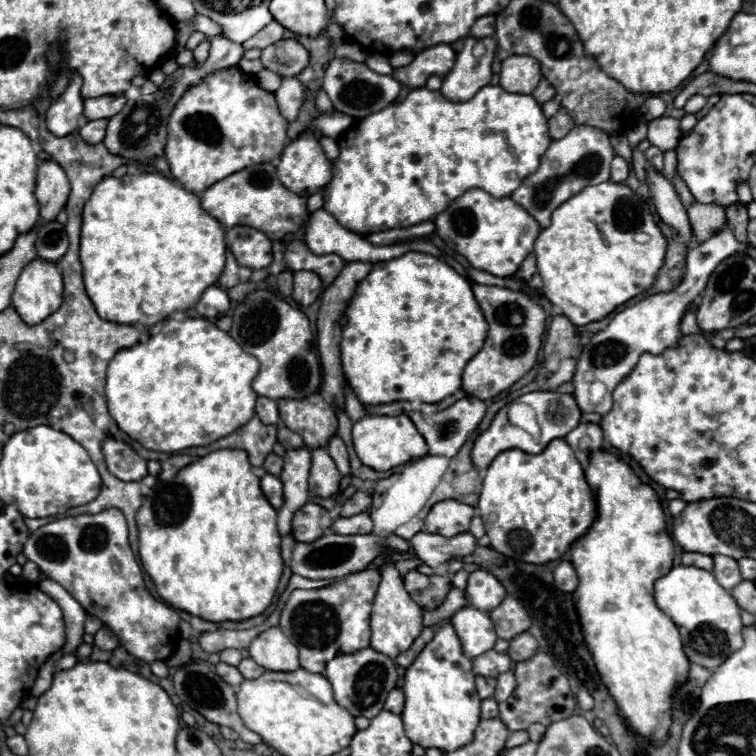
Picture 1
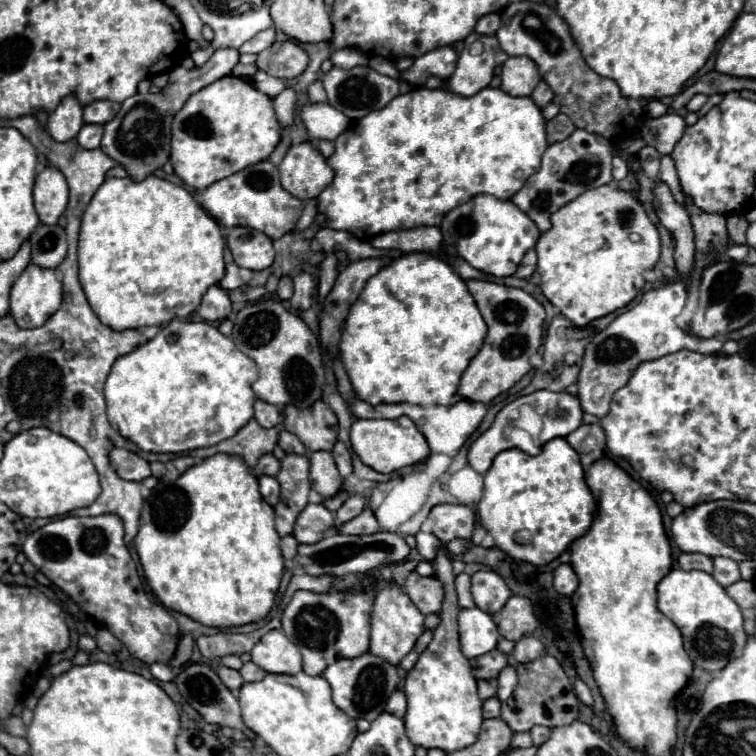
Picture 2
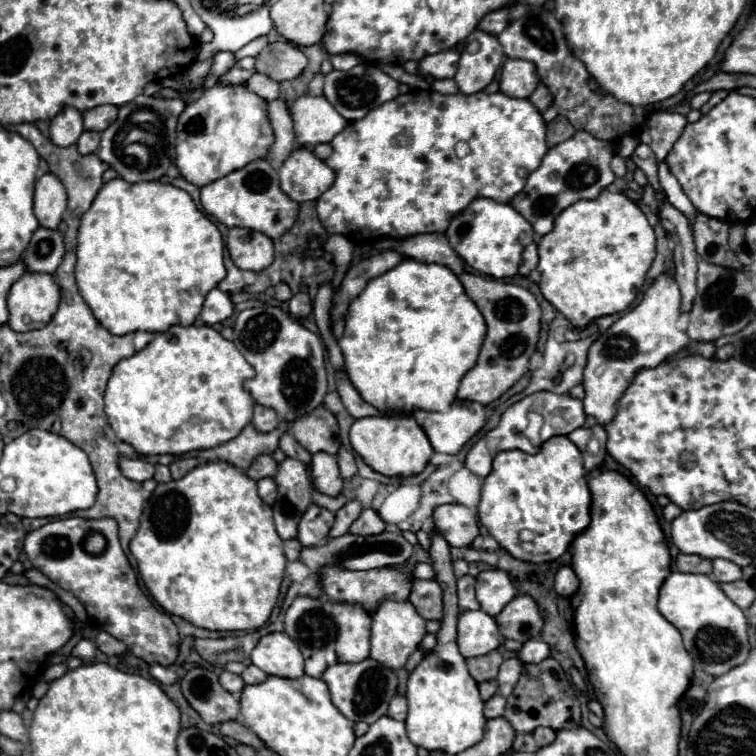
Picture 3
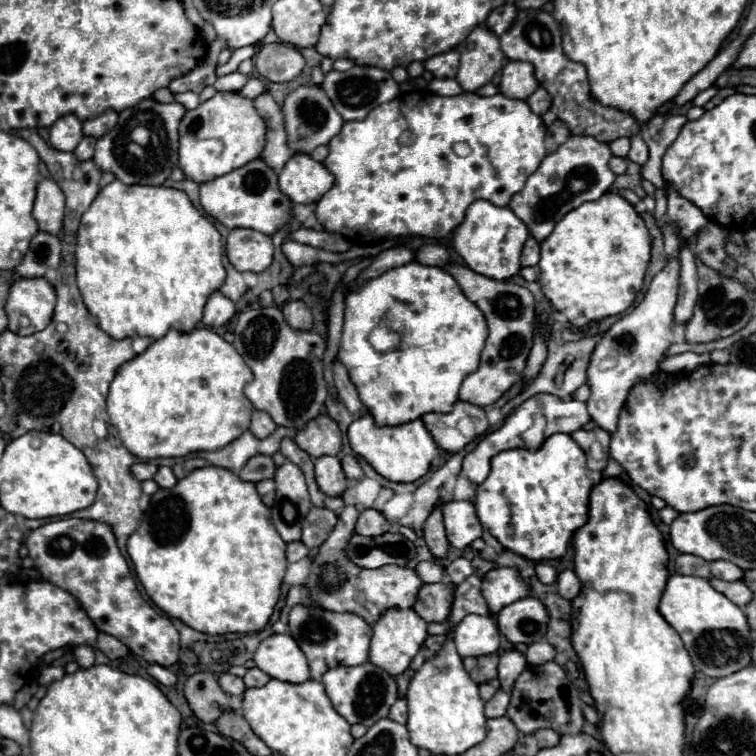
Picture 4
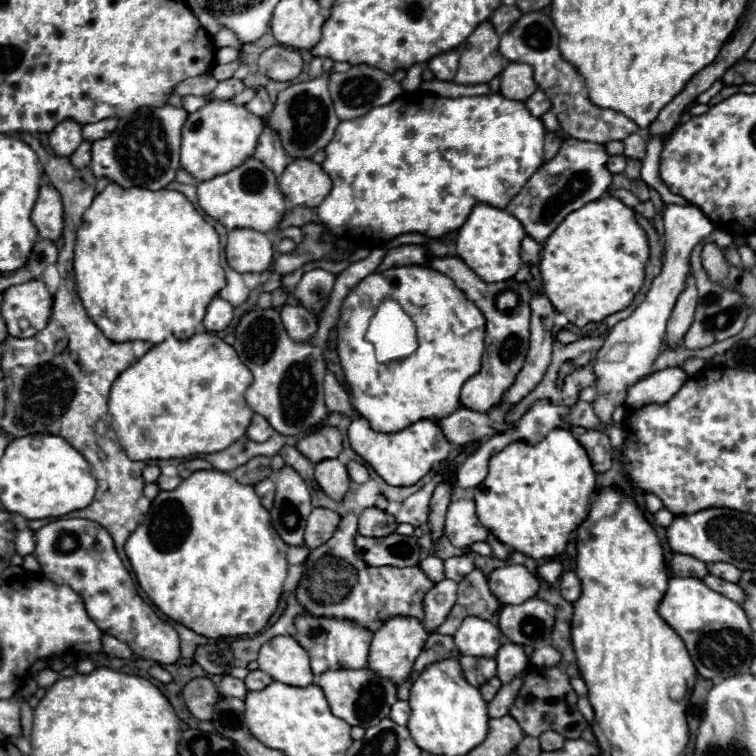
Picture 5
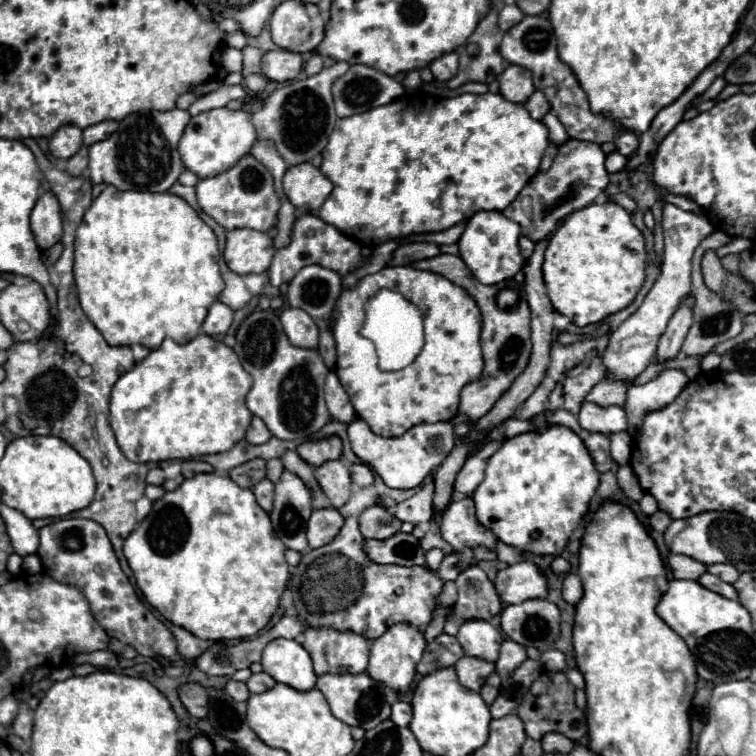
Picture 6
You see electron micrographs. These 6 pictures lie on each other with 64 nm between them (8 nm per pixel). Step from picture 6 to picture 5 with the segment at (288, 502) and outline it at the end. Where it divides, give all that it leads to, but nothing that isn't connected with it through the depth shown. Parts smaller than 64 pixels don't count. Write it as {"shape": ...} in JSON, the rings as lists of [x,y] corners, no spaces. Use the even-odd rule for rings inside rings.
{"shape":[[[290,466],[272,474],[272,482],[276,484],[276,498],[270,516],[278,536],[288,546],[304,546],[304,528],[312,512],[310,490]]]}

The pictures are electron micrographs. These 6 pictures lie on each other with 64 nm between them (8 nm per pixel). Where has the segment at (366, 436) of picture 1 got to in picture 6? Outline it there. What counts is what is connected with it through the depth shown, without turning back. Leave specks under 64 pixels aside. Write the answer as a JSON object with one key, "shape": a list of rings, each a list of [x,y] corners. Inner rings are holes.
{"shape":[[[356,418],[348,424],[348,440],[352,452],[368,464],[390,488],[416,488],[422,480],[440,466],[440,462],[450,454],[454,448],[454,426],[450,422],[436,422],[436,424],[418,424],[410,428],[400,438],[384,438],[374,434],[362,418]]]}

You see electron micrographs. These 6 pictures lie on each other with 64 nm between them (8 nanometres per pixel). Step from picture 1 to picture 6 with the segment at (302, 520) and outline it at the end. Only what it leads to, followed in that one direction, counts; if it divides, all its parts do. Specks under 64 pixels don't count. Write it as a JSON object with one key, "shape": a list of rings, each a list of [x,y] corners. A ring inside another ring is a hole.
{"shape":[[[336,508],[314,510],[308,520],[308,532],[306,532],[310,548],[320,548],[332,542],[342,526],[344,526],[344,516]]]}

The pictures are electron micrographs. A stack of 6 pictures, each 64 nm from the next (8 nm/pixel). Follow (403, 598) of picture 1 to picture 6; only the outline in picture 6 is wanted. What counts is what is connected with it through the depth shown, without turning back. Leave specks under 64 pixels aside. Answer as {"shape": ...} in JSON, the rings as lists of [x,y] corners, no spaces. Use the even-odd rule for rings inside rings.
{"shape":[[[396,624],[390,626],[380,638],[376,638],[370,646],[370,664],[368,664],[368,676],[380,684],[386,684],[396,694],[404,694],[412,688],[412,682],[416,678],[416,666],[424,654],[426,640],[422,632],[418,632],[414,626],[408,624]]]}

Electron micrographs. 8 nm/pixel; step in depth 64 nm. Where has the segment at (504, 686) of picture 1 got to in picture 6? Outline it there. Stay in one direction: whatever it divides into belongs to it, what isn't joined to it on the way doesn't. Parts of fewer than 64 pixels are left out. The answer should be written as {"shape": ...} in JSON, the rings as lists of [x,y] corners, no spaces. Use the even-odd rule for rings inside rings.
{"shape":[[[504,640],[500,646],[500,658],[496,660],[496,672],[500,676],[508,676],[512,670],[516,670],[516,666],[520,666],[520,662],[524,662],[524,658],[528,658],[524,646],[512,640]]]}

